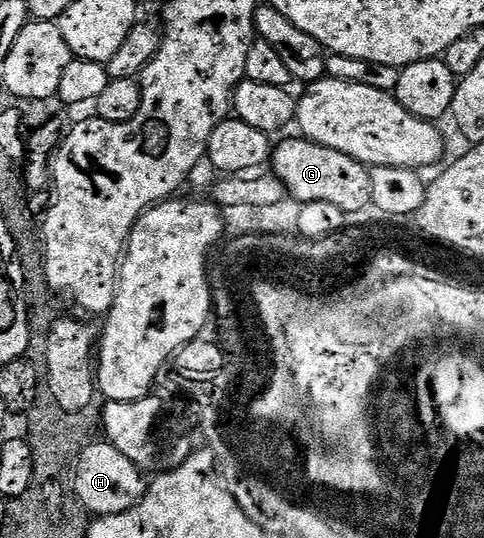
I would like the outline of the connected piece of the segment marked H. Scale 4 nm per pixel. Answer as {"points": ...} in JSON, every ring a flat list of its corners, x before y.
{"points":[[104,439,94,445,86,444,73,467,73,490,86,514,106,517,126,513,133,509,145,496,146,474,138,465,131,463,123,451,119,451]]}

